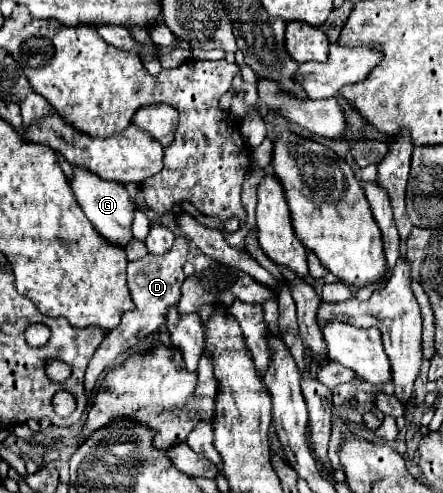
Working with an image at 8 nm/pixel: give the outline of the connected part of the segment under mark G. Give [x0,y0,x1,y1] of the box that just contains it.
[70,165,132,247]

